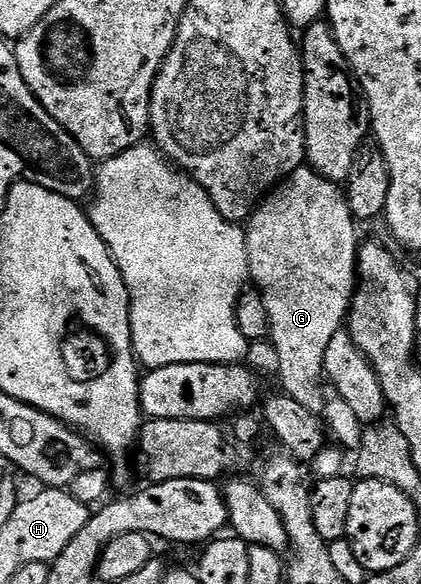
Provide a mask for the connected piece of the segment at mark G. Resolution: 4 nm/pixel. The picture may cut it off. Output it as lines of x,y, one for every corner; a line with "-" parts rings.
305,165
263,200
253,212
245,232
249,278
263,297
270,317
268,339
276,351
281,390
318,416
323,416
328,396
323,381
325,351
334,334
343,328
358,285
356,259
360,237
356,227
357,220
350,213
347,196
339,184
330,182

